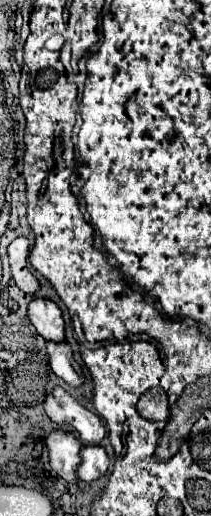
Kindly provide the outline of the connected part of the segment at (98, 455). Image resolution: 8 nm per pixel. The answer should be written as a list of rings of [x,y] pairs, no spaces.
[[[83,445],[81,459],[83,459],[83,465],[77,469],[81,481],[91,483],[91,481],[103,477],[109,469],[109,457],[107,457],[105,449],[99,445]]]

